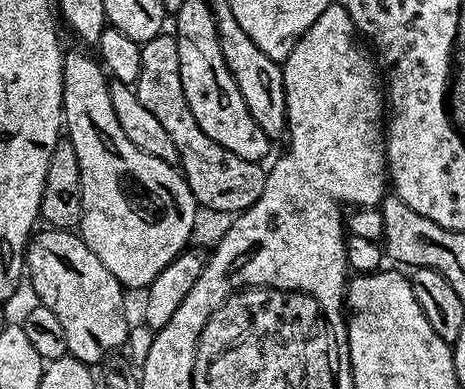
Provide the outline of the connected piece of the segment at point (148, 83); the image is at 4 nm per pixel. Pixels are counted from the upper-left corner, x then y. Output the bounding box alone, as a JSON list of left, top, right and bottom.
[134,33,267,213]

